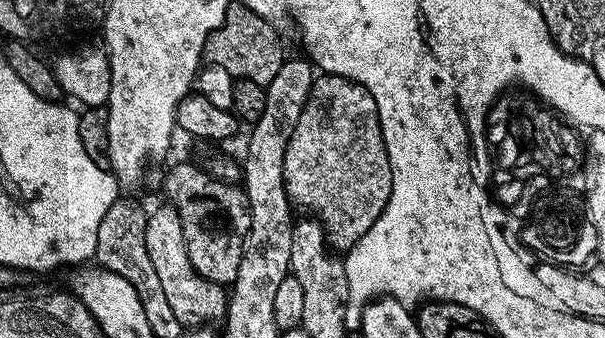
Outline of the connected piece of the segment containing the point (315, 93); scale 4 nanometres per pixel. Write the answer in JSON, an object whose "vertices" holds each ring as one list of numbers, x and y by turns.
{"vertices":[[331,73,315,76,314,85,310,88,310,94,306,100,304,111,296,123,296,131,292,131,292,139,284,151,284,187,286,188,286,194,288,195,291,206,298,208,299,205,300,208,306,209,302,211,313,215,321,223,322,230,326,233,326,243,330,246,331,250,350,250,366,234,368,227,372,227,372,223,376,223,376,219,380,219,380,215,392,195,392,167,388,159,386,144,382,138,378,108,372,99,372,95,363,85,357,85,356,82,349,81,347,77,337,77]]}

